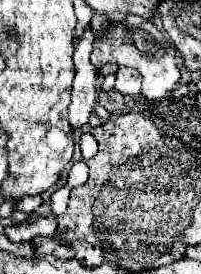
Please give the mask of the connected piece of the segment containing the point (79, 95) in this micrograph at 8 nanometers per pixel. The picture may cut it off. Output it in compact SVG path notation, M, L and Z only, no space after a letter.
M91 24L83 30L81 40L77 40L77 48L75 48L75 80L73 80L73 96L71 96L71 104L69 104L69 122L71 126L83 126L89 122L89 116L97 104L97 82L95 82L95 74L97 70L93 68L93 64L89 62L89 54L93 48L93 32L91 32Z

